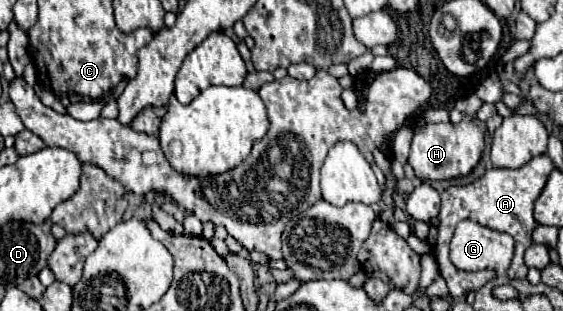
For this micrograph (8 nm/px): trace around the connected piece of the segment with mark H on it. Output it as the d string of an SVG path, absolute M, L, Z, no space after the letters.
M463 118L457 126L447 124L427 124L423 130L415 132L411 142L409 164L419 180L449 180L457 176L467 176L479 162L483 152L483 132L469 118Z

